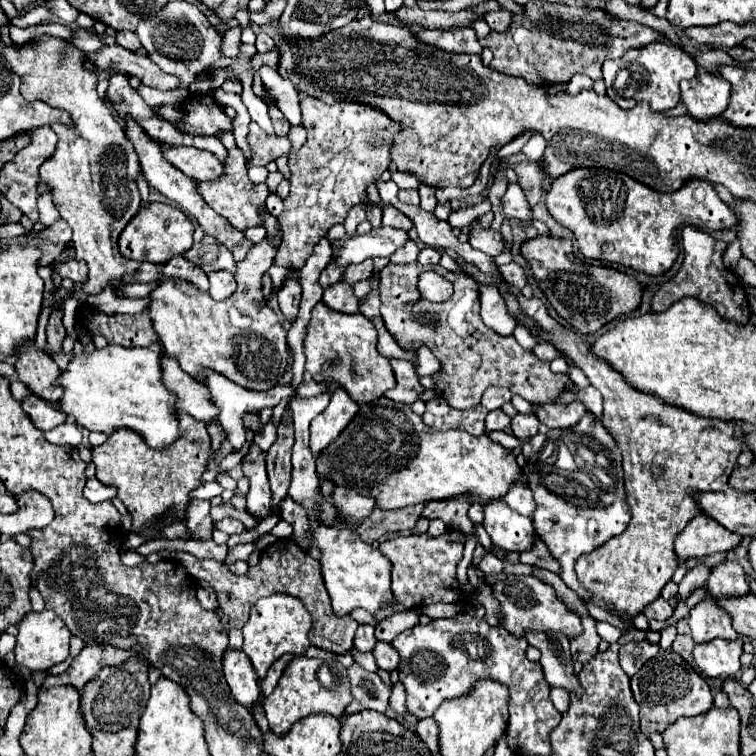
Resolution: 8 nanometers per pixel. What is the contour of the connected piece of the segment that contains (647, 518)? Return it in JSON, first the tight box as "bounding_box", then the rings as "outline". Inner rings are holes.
{"bounding_box":[455,257,745,617],"outline":[[[461,257],[455,263],[481,285],[499,287],[503,283],[505,291],[517,297],[521,313],[531,321],[533,335],[541,335],[545,341],[555,345],[585,373],[589,383],[601,391],[601,423],[611,431],[623,451],[625,491],[631,523],[621,535],[609,539],[595,551],[581,555],[577,559],[577,577],[579,583],[595,595],[591,599],[595,605],[603,609],[613,605],[617,613],[629,613],[631,617],[639,615],[651,601],[661,595],[661,589],[671,581],[677,569],[679,559],[675,559],[673,541],[695,517],[695,513],[701,513],[699,507],[695,507],[691,495],[695,491],[727,489],[727,479],[737,465],[737,457],[745,445],[745,439],[733,439],[731,421],[699,417],[687,413],[685,409],[667,405],[653,395],[633,389],[607,361],[591,353],[591,347],[583,341],[581,335],[559,325],[547,313],[541,299],[523,297],[519,289],[503,281],[501,273],[489,277]]]}

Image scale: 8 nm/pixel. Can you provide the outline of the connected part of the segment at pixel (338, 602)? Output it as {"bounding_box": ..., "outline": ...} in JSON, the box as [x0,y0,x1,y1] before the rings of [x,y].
{"bounding_box":[311,525,391,615],"outline":[[[317,525],[311,535],[313,547],[321,551],[321,575],[333,603],[335,615],[347,615],[351,609],[361,607],[369,613],[391,605],[391,561],[377,549],[363,543],[355,529]]]}

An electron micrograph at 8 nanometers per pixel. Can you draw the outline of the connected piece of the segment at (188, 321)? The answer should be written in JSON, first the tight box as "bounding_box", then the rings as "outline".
{"bounding_box":[147,235,287,391],"outline":[[[269,235],[255,243],[247,257],[236,264],[237,289],[225,301],[215,301],[207,291],[195,291],[195,287],[187,287],[187,283],[175,283],[173,279],[161,277],[159,287],[151,293],[147,311],[165,355],[175,357],[181,369],[191,377],[199,377],[199,371],[211,369],[251,391],[275,387],[287,367],[287,331],[267,303],[263,307],[253,305],[263,297],[261,275],[273,265],[275,253],[277,245],[269,241]]]}

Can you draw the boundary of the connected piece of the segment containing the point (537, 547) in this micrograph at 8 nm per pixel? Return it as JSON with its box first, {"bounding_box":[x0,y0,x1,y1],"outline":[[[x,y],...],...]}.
{"bounding_box":[521,539,561,575],"outline":[[[541,539],[535,541],[533,551],[521,553],[521,563],[533,565],[533,567],[541,567],[541,569],[547,569],[547,571],[551,571],[551,573],[555,573],[555,575],[561,575],[561,565],[559,565],[559,561],[555,561],[555,559],[551,557],[551,553],[547,551],[547,547],[545,547],[545,543],[543,543]]]}

